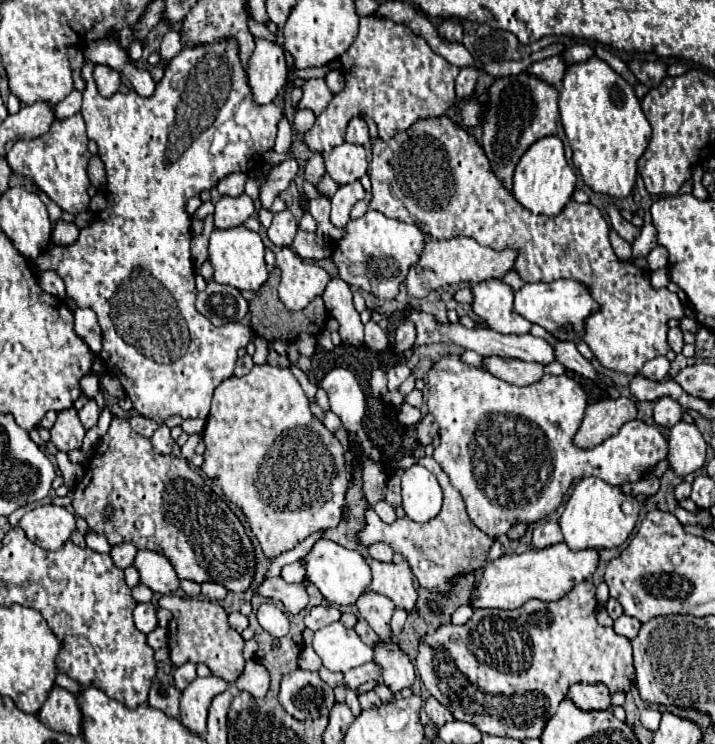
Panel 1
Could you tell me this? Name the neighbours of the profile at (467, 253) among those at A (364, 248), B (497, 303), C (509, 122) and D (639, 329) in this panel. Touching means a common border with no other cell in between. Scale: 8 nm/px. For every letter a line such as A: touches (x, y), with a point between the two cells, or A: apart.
A: touches (418, 259)
B: touches (486, 279)
C: apart
D: touches (481, 244)

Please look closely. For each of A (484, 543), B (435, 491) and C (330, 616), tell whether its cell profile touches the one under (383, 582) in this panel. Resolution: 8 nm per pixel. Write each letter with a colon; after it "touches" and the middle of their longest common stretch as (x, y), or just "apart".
A: touches (410, 568)
B: apart
C: apart

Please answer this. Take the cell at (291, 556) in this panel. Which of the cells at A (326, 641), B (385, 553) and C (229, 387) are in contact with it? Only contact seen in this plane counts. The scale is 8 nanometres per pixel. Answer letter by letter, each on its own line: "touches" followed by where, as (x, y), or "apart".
A: apart
B: apart
C: touches (298, 544)

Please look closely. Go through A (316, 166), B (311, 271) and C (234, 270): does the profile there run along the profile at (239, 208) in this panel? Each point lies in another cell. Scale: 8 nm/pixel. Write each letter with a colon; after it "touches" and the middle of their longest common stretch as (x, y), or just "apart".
A: apart
B: apart
C: touches (230, 227)

